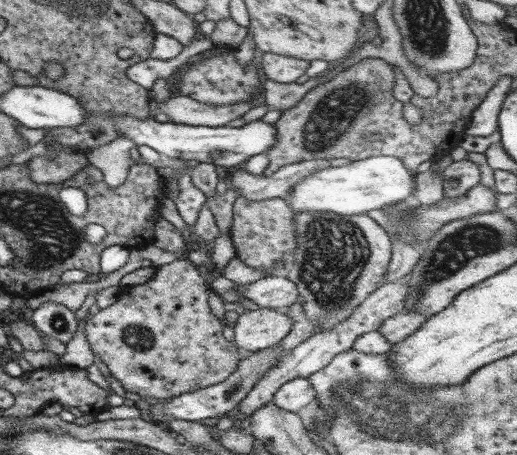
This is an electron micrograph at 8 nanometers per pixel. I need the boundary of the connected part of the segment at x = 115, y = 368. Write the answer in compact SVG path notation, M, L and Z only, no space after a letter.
M179 255L172 262L157 267L155 273L146 282L121 289L113 304L86 318L84 336L89 345L89 351L93 353L96 363L111 374L113 379L117 379L121 383L121 387L125 392L135 393L139 397L156 397L157 399L167 400L175 396L192 393L209 385L215 385L215 383L221 383L229 373L235 371L239 357L237 357L236 345L225 340L221 334L224 323L213 315L209 309L207 297L211 290L213 290L212 285L208 285L205 279L199 275L197 267L185 257Z

